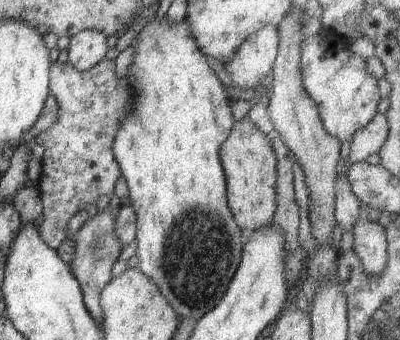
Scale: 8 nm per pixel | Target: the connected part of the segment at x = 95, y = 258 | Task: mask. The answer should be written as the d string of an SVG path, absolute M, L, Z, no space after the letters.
M107 206L103 211L88 217L83 226L77 231L71 241L75 246L73 259L68 263L73 277L79 282L85 309L89 315L98 323L103 323L103 312L99 303L102 289L112 280L111 268L113 263L119 259L124 247L122 241L117 237L116 228L117 209Z

